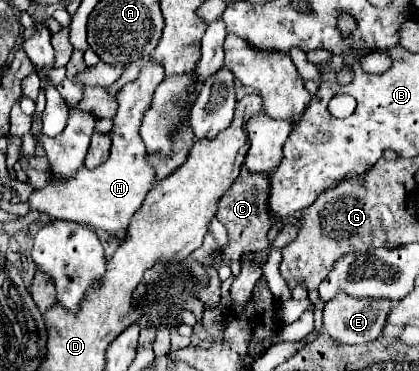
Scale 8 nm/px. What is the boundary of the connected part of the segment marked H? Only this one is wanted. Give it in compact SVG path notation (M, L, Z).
M152 57L150 61L144 61L140 75L134 81L126 83L116 93L118 113L110 129L112 149L106 163L102 163L98 169L92 171L82 167L74 177L70 177L70 181L66 181L66 185L58 185L58 189L54 189L54 185L46 185L44 189L34 191L28 199L30 209L48 213L56 219L76 221L92 229L104 229L106 233L122 241L126 237L130 219L134 217L136 211L140 211L146 195L152 191L156 183L156 171L146 161L146 149L142 145L142 139L138 137L138 125L144 109L150 105L152 91L156 89L158 81L162 81L162 77L164 77L162 63L154 61Z

